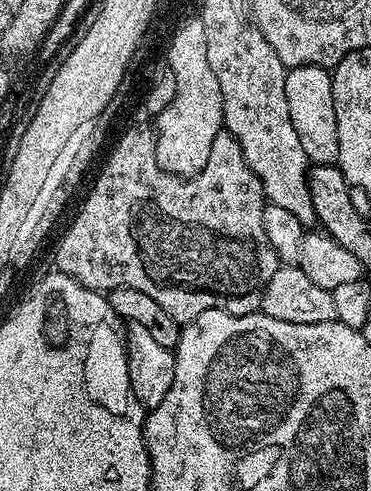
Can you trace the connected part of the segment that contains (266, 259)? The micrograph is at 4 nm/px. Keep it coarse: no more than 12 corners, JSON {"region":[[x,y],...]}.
{"region":[[128,128],[56,248],[90,290],[247,316],[282,266],[221,130],[196,176]]}

